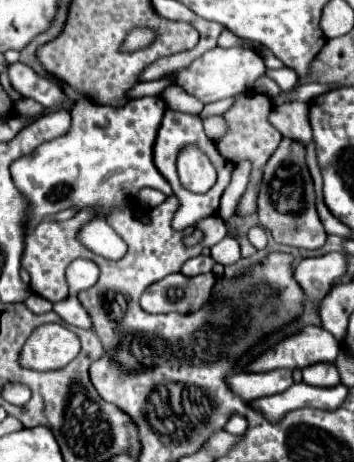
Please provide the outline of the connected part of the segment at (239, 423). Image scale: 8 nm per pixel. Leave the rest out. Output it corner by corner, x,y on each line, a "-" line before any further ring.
235,415
235,417
229,419
224,430
235,435
243,435
247,426
248,423
245,418

